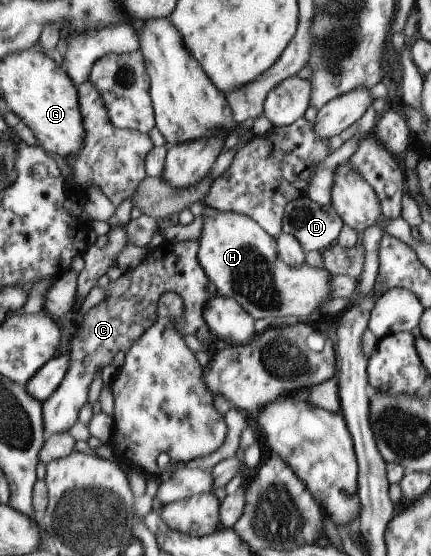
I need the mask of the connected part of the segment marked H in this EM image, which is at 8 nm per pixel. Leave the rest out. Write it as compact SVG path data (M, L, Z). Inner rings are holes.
M205 207L204 212L202 214L203 217L203 230L201 230L201 236L199 236L199 248L197 252L197 260L201 265L201 268L205 271L205 274L209 277L209 280L213 282L215 288L217 289L217 293L219 295L223 295L227 298L234 298L237 302L249 313L249 316L256 321L259 318L263 318L263 320L268 320L273 326L275 325L291 325L293 322L299 323L301 318L314 317L314 321L320 317L321 308L326 301L333 299L331 296L331 286L329 286L329 278L333 276L327 268L313 268L307 260L297 268L297 266L293 266L291 268L290 265L285 264L278 257L278 250L276 249L276 237L271 236L266 230L261 228L260 224L257 224L253 218L249 218L249 216L245 216L245 214L241 214L239 212L231 212L231 210L227 212L221 212L221 210L217 210L217 208Z

